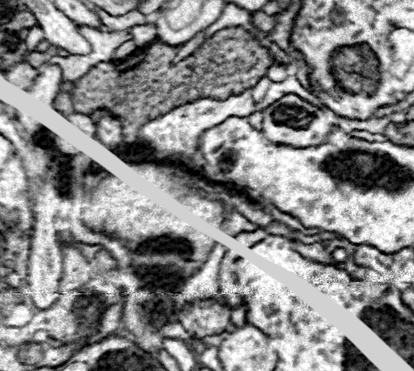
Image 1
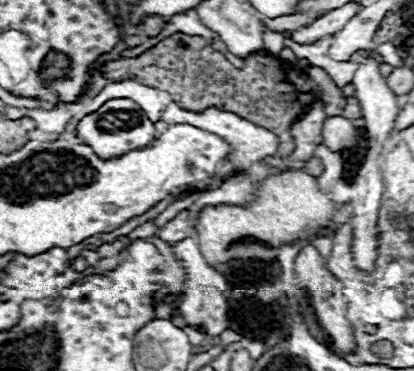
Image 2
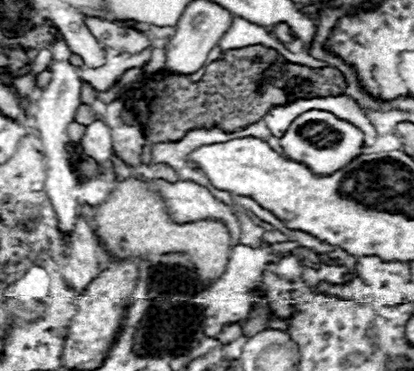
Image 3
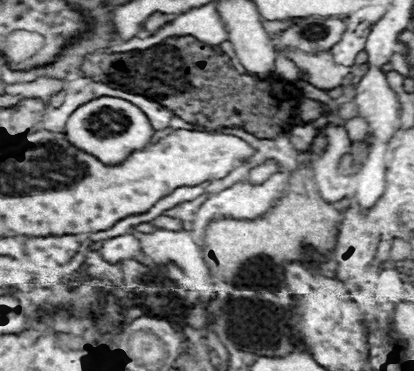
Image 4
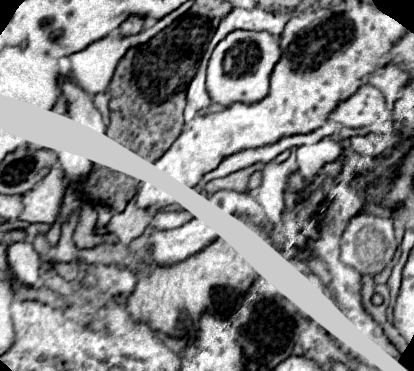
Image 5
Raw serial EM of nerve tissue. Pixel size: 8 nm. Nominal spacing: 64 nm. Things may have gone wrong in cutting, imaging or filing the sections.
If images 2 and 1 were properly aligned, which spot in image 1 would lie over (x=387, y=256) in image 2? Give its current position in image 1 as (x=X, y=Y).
(x=23, y=261)

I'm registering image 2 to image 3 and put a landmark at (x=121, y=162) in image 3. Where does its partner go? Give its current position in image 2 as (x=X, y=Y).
(x=311, y=154)

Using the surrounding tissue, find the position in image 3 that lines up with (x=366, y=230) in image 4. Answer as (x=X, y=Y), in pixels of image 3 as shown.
(x=63, y=231)

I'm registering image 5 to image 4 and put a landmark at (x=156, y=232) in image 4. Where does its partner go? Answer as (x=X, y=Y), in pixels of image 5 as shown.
(x=282, y=171)

